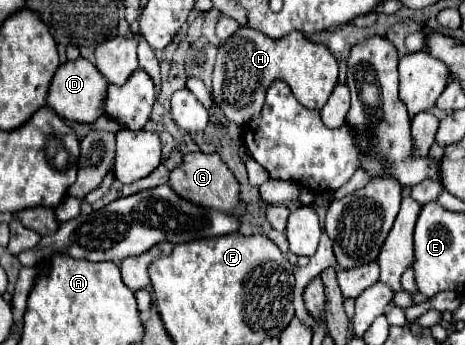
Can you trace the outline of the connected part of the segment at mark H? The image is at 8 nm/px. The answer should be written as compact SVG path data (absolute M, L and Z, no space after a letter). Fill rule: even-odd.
M240 27L218 47L212 73L212 97L228 121L246 125L258 119L266 89L276 79L286 81L294 97L304 107L320 111L326 105L332 89L336 87L338 63L322 43L308 41L300 31L292 31L286 37L272 39L264 33L258 33L258 29Z

